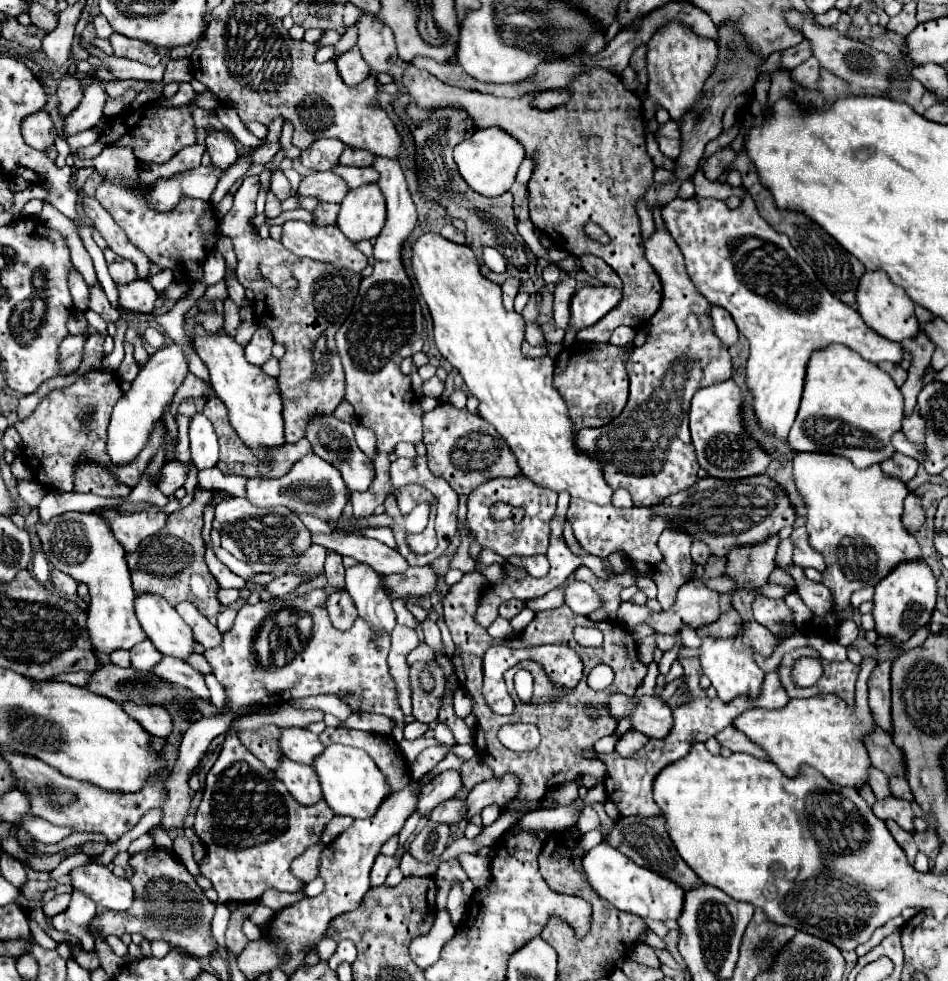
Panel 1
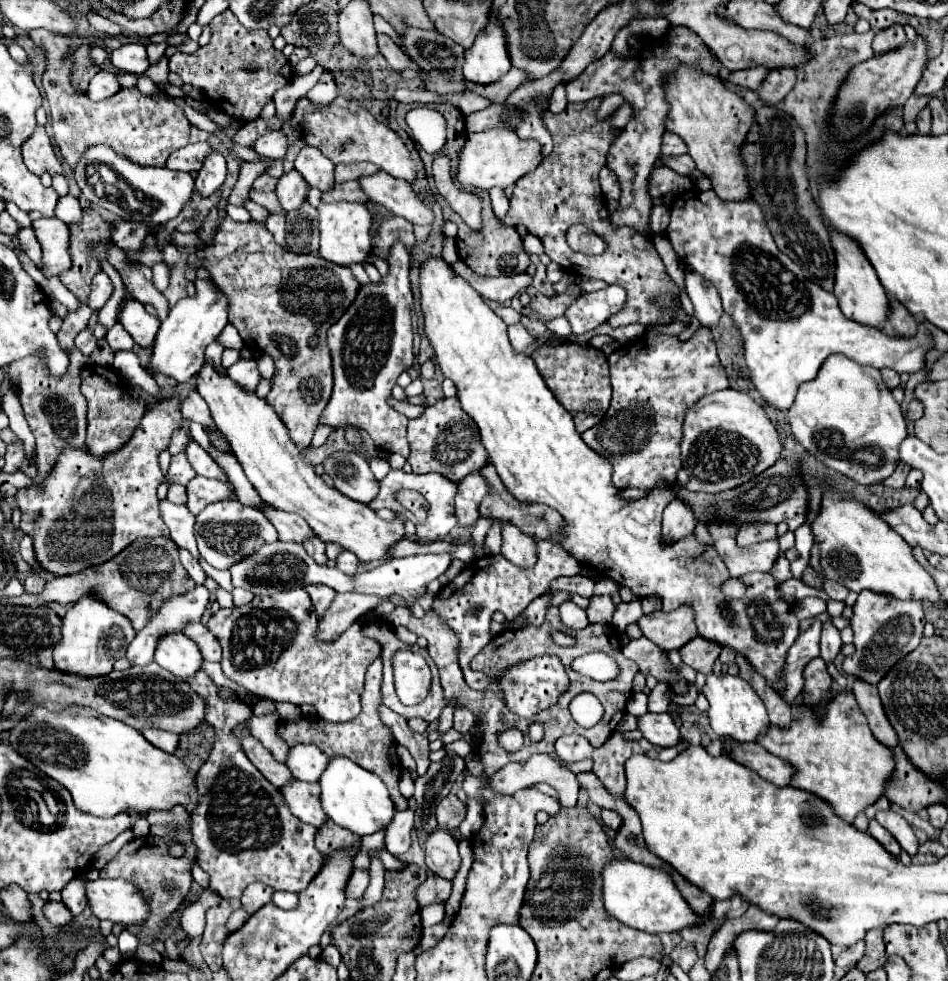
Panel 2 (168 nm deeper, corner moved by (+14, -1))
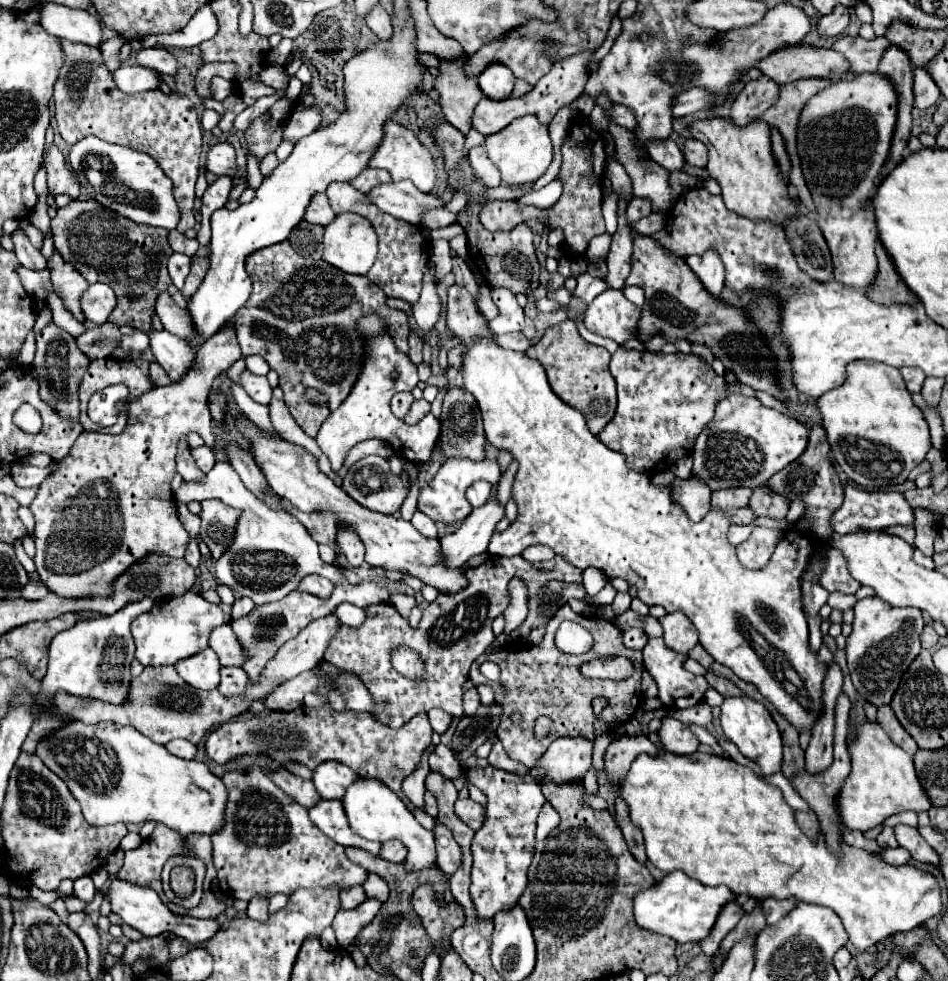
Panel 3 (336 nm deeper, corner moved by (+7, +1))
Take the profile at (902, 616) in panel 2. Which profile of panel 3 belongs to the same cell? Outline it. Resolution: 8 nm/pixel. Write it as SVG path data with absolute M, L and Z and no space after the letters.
M879 597L857 601L853 631L847 637L847 663L857 693L877 709L889 705L901 677L911 661L919 655L919 635L923 631L923 617L913 607L891 607Z

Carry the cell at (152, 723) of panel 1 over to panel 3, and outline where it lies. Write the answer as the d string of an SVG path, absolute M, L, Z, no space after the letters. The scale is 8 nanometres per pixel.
M185 739L169 741L167 749L169 749L173 755L177 755L177 757L181 757L181 759L187 759L187 761L191 761L191 759L195 757L195 753L197 753L197 747L195 747L193 743L185 741Z

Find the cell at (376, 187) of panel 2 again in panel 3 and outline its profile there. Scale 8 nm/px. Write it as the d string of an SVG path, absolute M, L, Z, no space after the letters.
M431 209L429 213L425 213L421 227L439 229L445 225L453 225L457 219L459 219L459 213L449 213L447 209Z

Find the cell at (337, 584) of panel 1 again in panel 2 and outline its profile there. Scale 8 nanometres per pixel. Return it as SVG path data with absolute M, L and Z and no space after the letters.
M318 537L306 539L304 549L308 551L308 555L310 555L318 565L326 565L326 563L328 563L328 557L324 555L324 543L322 543Z

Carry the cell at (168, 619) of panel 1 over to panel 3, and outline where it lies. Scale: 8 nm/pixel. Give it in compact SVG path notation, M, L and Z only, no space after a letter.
M211 647L185 661L179 661L175 665L175 669L185 679L185 683L189 683L195 689L211 691L211 689L217 689L217 685L221 681L221 677L219 677L221 665Z

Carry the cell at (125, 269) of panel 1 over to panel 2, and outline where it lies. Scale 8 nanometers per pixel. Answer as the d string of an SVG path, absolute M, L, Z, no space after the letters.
M100 271L100 273L92 279L92 293L90 293L90 303L88 303L88 305L90 305L94 311L102 309L104 303L110 299L112 291L114 291L112 281L108 279L108 275L106 275L104 271Z

